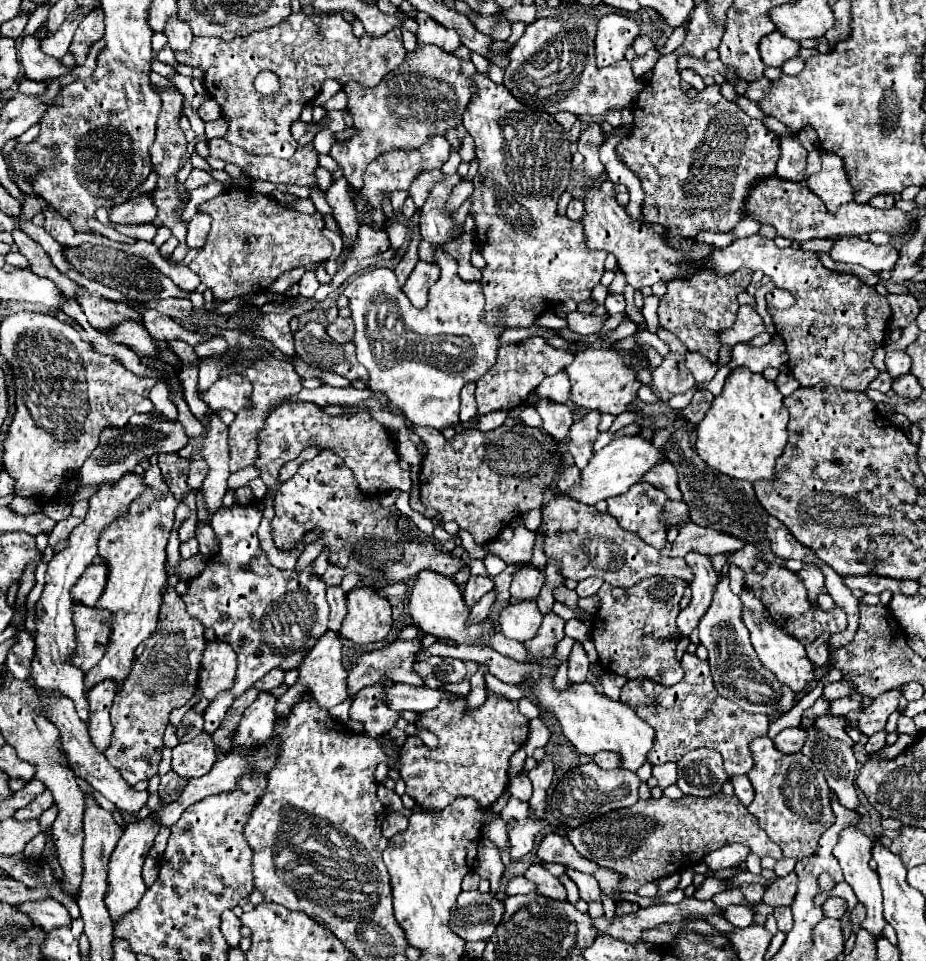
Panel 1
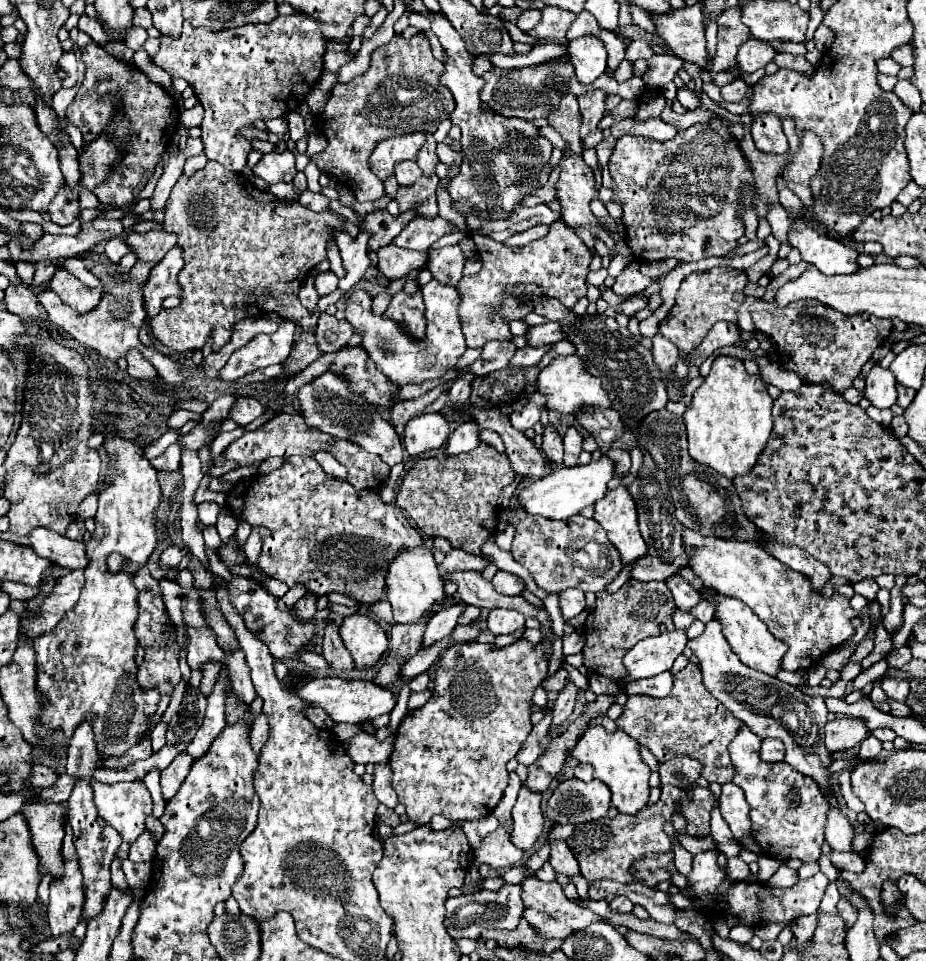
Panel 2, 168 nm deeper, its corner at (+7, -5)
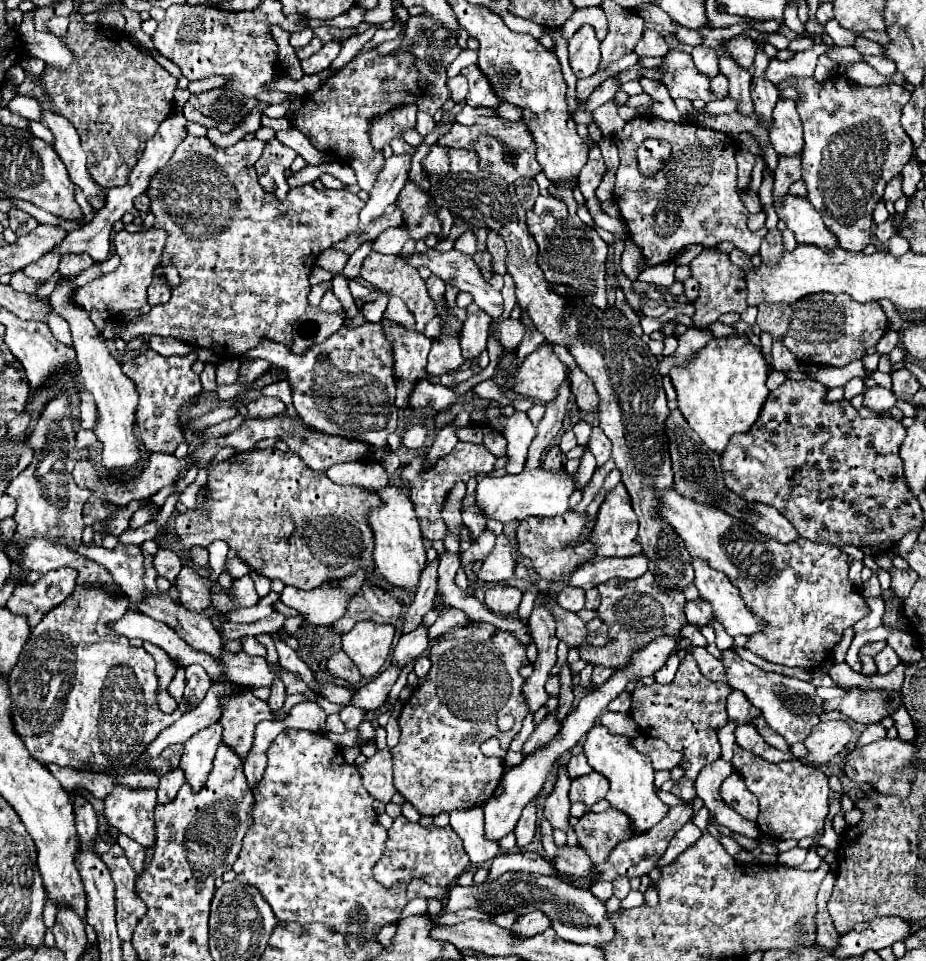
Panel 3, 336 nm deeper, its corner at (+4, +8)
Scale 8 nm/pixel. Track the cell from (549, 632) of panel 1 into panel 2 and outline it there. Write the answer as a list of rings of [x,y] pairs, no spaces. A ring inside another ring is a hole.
[[[525,638],[505,648],[479,642],[451,644],[451,648],[443,652],[435,670],[431,700],[405,716],[395,736],[395,750],[389,758],[393,788],[399,802],[405,804],[411,822],[427,824],[435,814],[443,814],[449,820],[479,820],[493,812],[509,782],[505,766],[515,758],[533,728],[529,720],[531,696],[547,672],[549,660],[543,652],[543,642],[531,644]]]

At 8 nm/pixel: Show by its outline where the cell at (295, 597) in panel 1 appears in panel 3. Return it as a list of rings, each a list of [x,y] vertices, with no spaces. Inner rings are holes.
[[[214,723],[212,727],[206,727],[184,743],[180,769],[184,771],[184,777],[192,791],[200,791],[200,787],[204,787],[204,779],[208,779],[208,771],[212,769],[212,759],[216,747],[220,745],[220,739],[222,725]]]

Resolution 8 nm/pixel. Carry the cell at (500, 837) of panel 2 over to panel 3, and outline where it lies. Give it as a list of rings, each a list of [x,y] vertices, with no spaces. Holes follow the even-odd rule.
[[[482,807],[452,811],[448,825],[464,841],[464,849],[466,849],[472,865],[480,867],[482,863],[494,859],[500,853],[498,843],[488,841],[484,837],[484,813],[482,813]]]

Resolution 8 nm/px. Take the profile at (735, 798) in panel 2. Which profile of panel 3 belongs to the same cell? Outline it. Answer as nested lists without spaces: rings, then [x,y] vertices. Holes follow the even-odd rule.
[[[734,771],[724,783],[720,785],[720,795],[728,807],[732,807],[736,813],[740,813],[748,821],[756,821],[758,817],[758,803],[756,797],[748,791],[744,779]]]

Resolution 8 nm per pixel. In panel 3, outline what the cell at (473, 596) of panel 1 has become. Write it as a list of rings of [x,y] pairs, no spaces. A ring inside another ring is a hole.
[[[420,625],[420,627],[414,629],[412,633],[402,635],[402,637],[398,639],[394,651],[392,651],[392,665],[406,667],[410,661],[414,661],[416,657],[420,657],[420,655],[428,649],[428,645],[430,645],[426,633],[428,633],[428,629]]]

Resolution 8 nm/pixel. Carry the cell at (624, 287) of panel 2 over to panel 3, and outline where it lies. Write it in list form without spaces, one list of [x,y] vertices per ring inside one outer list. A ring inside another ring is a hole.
[[[673,261],[662,263],[658,267],[648,267],[644,269],[638,279],[646,281],[646,283],[654,283],[654,285],[662,285],[668,287],[675,282],[676,264]]]

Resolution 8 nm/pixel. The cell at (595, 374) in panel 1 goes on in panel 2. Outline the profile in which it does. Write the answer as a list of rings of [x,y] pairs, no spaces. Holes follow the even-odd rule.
[[[577,354],[559,356],[547,368],[543,368],[541,374],[537,376],[537,390],[547,394],[547,408],[557,410],[561,414],[577,414],[581,408],[613,406],[613,400],[609,398],[607,390],[601,386],[601,380],[597,380],[597,376],[591,376],[591,372],[587,372],[583,360]]]

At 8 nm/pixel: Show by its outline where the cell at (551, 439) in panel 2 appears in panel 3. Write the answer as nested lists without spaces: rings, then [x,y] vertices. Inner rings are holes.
[[[552,447],[548,453],[546,453],[546,459],[544,459],[544,469],[550,469],[550,471],[560,471],[562,467],[562,453],[558,447]]]

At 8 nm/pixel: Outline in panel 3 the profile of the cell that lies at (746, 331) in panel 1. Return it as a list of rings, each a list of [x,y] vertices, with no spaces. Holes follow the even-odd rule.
[[[688,329],[686,333],[682,333],[678,337],[678,349],[670,357],[664,357],[658,361],[658,373],[664,377],[664,375],[668,375],[668,371],[672,367],[688,363],[692,359],[692,355],[696,355],[696,351],[700,351],[710,339],[712,339],[712,335],[708,331]]]

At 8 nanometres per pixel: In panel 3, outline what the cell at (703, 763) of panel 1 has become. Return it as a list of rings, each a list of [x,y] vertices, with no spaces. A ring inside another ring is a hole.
[[[638,735],[638,737],[634,737],[630,743],[632,743],[632,747],[636,747],[638,753],[650,757],[652,767],[654,767],[656,771],[662,771],[662,769],[670,771],[670,769],[674,769],[674,767],[680,763],[680,759],[682,759],[682,755],[680,755],[678,751],[672,751],[662,739]]]

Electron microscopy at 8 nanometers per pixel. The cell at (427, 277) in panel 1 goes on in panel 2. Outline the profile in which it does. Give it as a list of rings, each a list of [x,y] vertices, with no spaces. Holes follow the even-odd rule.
[[[421,286],[413,296],[405,296],[405,292],[397,292],[385,310],[385,316],[397,322],[407,324],[409,334],[415,338],[425,336],[425,306],[421,300]]]

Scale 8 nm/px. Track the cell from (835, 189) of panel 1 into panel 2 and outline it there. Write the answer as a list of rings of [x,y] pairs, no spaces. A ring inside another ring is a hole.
[[[805,132],[801,138],[801,150],[795,154],[793,162],[785,168],[783,178],[787,186],[801,198],[805,206],[813,206],[813,190],[811,180],[817,174],[817,168],[821,164],[823,156],[823,144],[817,140],[813,132]]]

